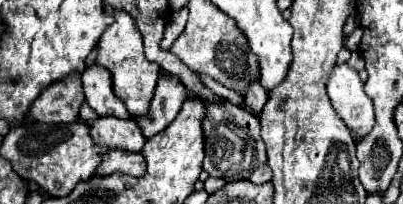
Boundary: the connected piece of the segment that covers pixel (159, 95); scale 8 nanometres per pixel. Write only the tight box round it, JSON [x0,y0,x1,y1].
[137,73,187,137]

